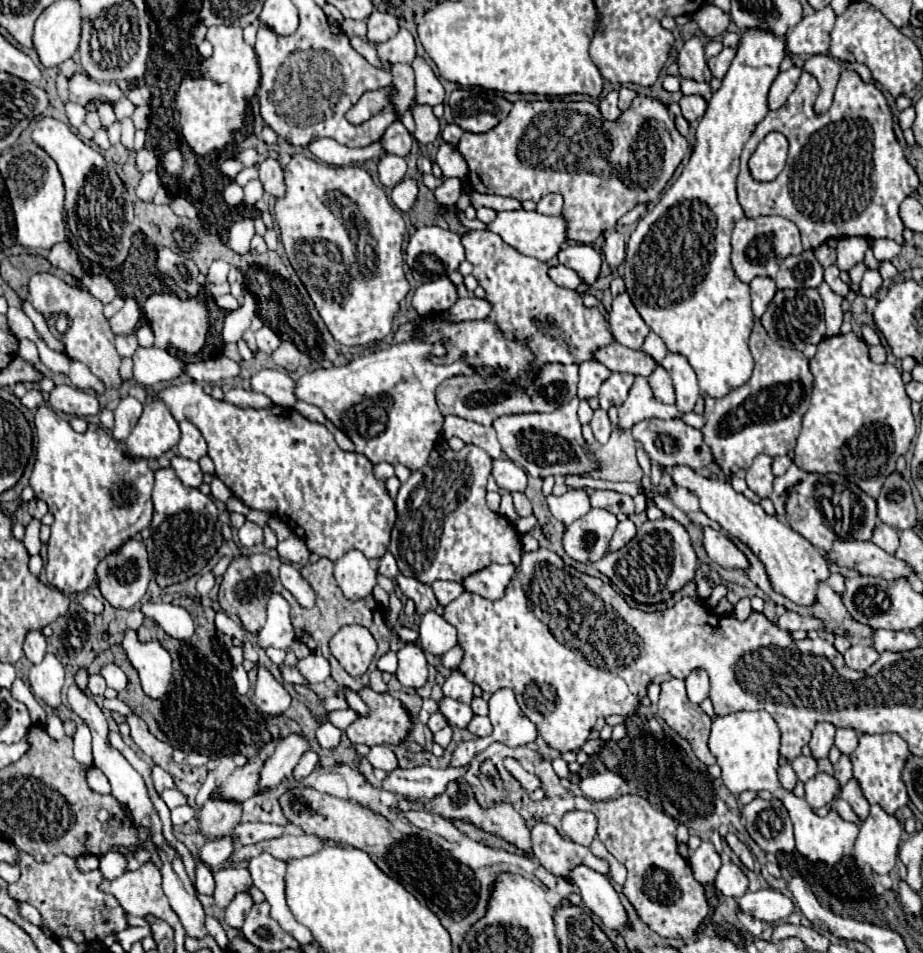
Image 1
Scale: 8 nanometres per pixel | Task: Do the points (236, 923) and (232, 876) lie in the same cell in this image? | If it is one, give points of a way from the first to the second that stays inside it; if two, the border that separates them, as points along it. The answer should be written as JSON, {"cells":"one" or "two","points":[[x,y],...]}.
{"cells":"two","points":[[225,910],[231,904],[231,901],[239,893],[246,892],[247,895],[251,896],[251,899],[254,901],[254,904]]}

